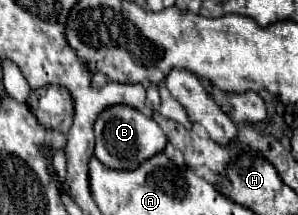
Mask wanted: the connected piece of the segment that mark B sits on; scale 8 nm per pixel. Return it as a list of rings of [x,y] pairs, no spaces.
[[[110,106],[110,108],[106,108],[100,114],[98,122],[94,124],[94,134],[96,134],[96,158],[112,170],[136,170],[148,158],[164,152],[164,146],[166,146],[166,136],[162,132],[162,128],[152,118],[144,116],[142,112],[130,110],[130,106]]]

